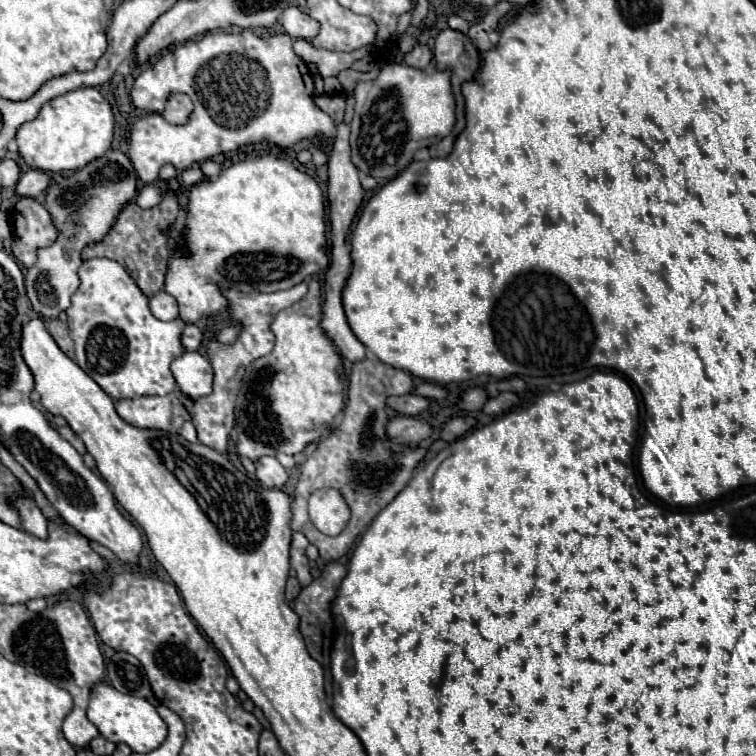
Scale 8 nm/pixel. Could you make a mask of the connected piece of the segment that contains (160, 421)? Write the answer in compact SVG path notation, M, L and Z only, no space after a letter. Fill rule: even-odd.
M136 397L122 399L116 403L116 413L134 427L142 429L162 429L176 433L176 425L172 423L172 397Z

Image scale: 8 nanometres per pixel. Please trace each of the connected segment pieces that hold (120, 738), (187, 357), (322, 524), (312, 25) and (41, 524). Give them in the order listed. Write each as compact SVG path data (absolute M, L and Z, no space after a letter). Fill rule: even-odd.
M100 681L96 683L96 687L92 687L86 715L96 725L96 729L104 739L112 743L126 743L134 753L154 751L168 735L166 723L160 719L156 709L146 699L124 695L116 691L112 685L108 685L106 681Z
M182 353L178 359L172 361L170 371L178 381L180 391L190 399L198 399L212 393L212 367L202 353Z
M320 489L312 493L308 501L308 515L314 527L324 535L338 535L350 519L346 501L334 489Z
M298 7L284 9L282 27L292 39L306 39L306 41L312 41L320 31L320 25L316 23L316 19L302 13Z
M30 497L18 499L16 509L20 511L24 531L28 531L30 535L36 535L38 539L48 539L48 521L36 507L34 499L30 499Z

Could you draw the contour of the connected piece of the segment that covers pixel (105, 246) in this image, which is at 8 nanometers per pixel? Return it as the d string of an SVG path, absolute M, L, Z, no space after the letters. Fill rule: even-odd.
M164 195L162 203L152 209L140 209L134 201L126 203L116 217L116 223L110 227L108 235L100 243L88 245L82 251L84 261L90 257L106 257L116 263L120 263L128 275L136 281L140 291L146 297L156 295L164 289L164 277L166 277L166 263L168 263L168 245L166 245L166 233L160 231L160 227L168 227L174 223L178 215L178 203L172 195Z

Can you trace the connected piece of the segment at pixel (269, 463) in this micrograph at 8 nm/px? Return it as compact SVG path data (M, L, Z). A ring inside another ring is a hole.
M262 457L256 463L256 477L264 487L280 489L288 481L286 469L278 463L276 457Z

